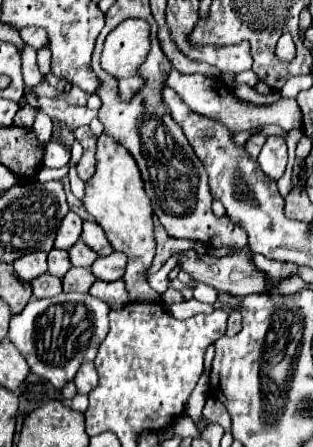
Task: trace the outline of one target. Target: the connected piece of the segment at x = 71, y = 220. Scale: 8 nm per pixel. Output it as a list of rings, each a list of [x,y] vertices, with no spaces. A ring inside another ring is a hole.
[[[68,213],[58,227],[54,249],[70,249],[80,239],[80,233],[82,233],[82,219],[76,213]]]

